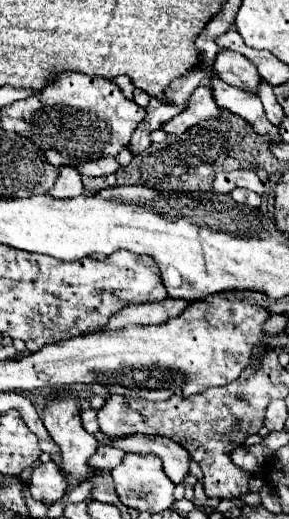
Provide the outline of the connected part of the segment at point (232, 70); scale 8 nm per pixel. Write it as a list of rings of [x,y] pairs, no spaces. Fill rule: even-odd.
[[[221,50],[217,54],[213,70],[225,84],[253,92],[253,94],[257,92],[257,88],[261,84],[261,76],[259,76],[257,68],[251,62],[247,62],[247,58],[239,56],[231,50]]]

